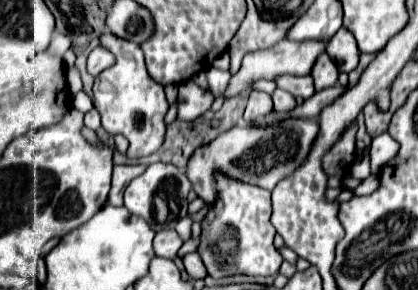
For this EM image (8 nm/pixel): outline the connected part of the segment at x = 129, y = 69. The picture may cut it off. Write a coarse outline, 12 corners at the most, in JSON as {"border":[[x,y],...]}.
{"border":[[100,42],[116,64],[92,88],[102,128],[128,158],[162,146],[168,100],[138,44]]}

